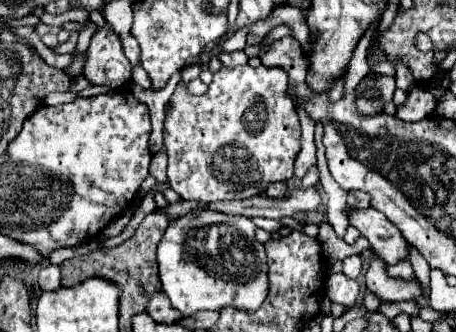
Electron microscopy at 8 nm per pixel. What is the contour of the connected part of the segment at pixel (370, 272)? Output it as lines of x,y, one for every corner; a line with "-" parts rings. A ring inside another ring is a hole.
373,251
365,277
369,291
373,291
381,301
419,301
425,293
417,277
411,279
411,283
403,283
403,279
391,279
387,275
387,263
383,263
379,255
373,255

